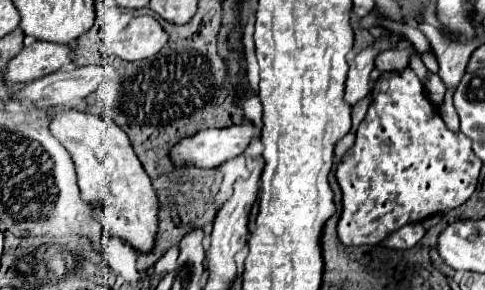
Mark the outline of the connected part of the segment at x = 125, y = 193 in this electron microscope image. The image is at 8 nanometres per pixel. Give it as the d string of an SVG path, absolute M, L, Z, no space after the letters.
M57 110L51 120L51 134L67 148L75 162L81 198L89 206L101 206L107 214L105 234L119 238L141 254L153 252L159 226L159 200L147 172L135 156L127 134L101 116L77 110Z

